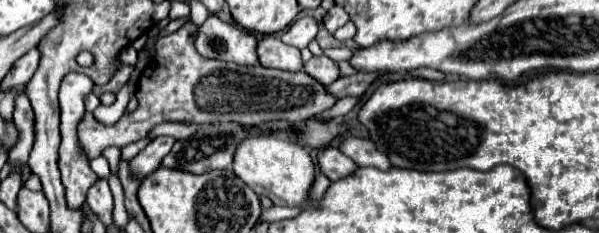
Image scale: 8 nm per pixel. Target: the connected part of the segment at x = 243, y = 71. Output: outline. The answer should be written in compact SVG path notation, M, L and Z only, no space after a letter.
M192 21L184 23L172 35L160 37L156 41L156 57L146 65L140 75L136 99L138 109L130 115L124 115L114 125L102 125L94 119L92 113L84 113L78 123L78 145L84 149L88 159L102 155L110 145L124 147L132 141L144 139L154 125L166 121L182 123L244 123L260 125L274 119L284 121L302 121L310 119L316 113L330 109L336 99L324 93L324 85L308 77L304 71L280 71L264 69L262 65L232 65L222 61L208 61L196 53L192 41L196 39L196 25Z

